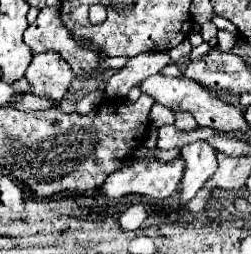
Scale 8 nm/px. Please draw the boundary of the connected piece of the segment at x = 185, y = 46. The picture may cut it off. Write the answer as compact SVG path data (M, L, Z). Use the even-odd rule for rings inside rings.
M187 38L184 39L179 45L168 51L168 53L171 55L171 59L173 59L173 61L179 61L181 57L187 57L191 49L193 49L193 47Z

